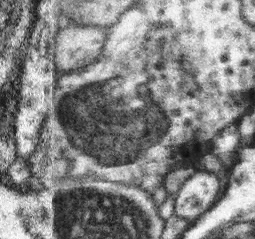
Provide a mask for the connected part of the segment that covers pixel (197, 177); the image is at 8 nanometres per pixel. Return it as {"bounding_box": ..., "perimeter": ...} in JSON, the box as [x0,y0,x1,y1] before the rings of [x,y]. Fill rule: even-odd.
{"bounding_box":[174,169,221,221],"perimeter":[[[199,169],[177,191],[174,215],[195,221],[214,206],[219,191],[221,183],[217,174]]]}

